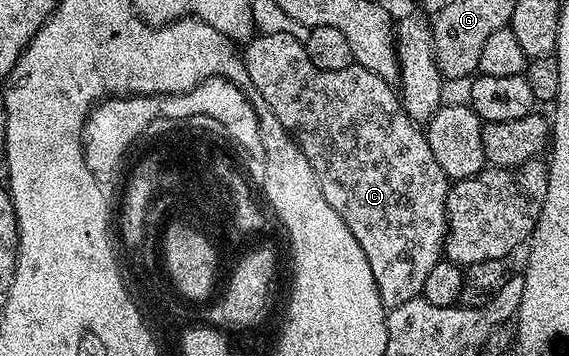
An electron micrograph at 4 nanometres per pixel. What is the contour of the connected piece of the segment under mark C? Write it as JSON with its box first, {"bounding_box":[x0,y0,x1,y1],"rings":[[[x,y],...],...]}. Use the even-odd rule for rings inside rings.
{"bounding_box":[241,33,449,310],"rings":[[[263,33],[260,37],[255,35],[246,42],[246,45],[247,50],[244,48],[241,56],[251,80],[250,88],[261,91],[261,99],[265,99],[265,103],[269,103],[269,111],[273,111],[273,115],[277,115],[281,127],[285,127],[285,131],[295,140],[295,144],[299,146],[305,159],[309,159],[309,167],[313,167],[313,175],[317,175],[321,195],[325,195],[329,207],[333,207],[333,211],[337,211],[337,215],[341,215],[345,227],[349,227],[349,231],[353,231],[353,239],[357,239],[357,243],[361,243],[361,251],[365,251],[365,259],[369,259],[369,271],[373,271],[373,279],[377,283],[377,291],[381,295],[383,306],[388,310],[393,310],[401,307],[401,303],[409,303],[409,299],[420,296],[429,271],[433,271],[433,267],[445,253],[443,241],[447,237],[449,179],[445,175],[445,171],[441,171],[437,159],[433,159],[433,151],[429,151],[426,132],[404,111],[400,94],[396,90],[394,93],[391,90],[394,88],[377,75],[373,75],[373,71],[365,71],[365,67],[357,64],[345,67],[341,71],[321,71],[317,67],[313,67],[307,54],[306,44],[300,38],[298,41],[291,33]]]}

